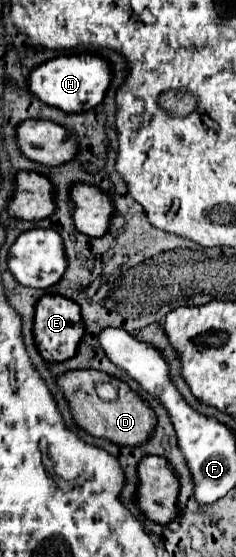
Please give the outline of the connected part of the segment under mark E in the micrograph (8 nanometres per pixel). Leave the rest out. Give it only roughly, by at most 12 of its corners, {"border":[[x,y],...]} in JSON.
{"border":[[46,294],[34,338],[50,362],[74,356],[86,326],[78,304]]}

